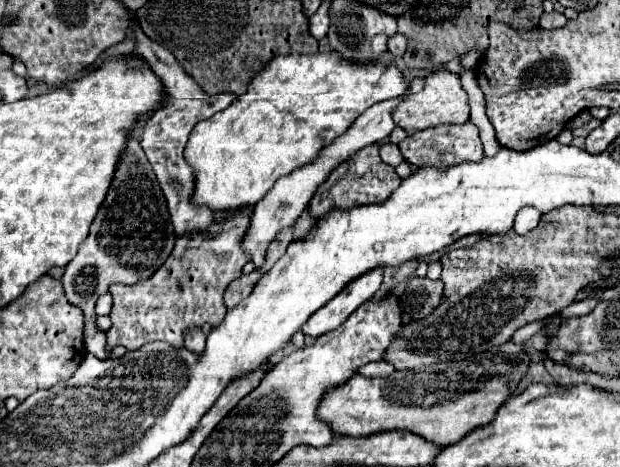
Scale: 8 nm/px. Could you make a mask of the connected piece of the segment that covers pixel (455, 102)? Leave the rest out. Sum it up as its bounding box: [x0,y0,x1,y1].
[393,70,469,134]

